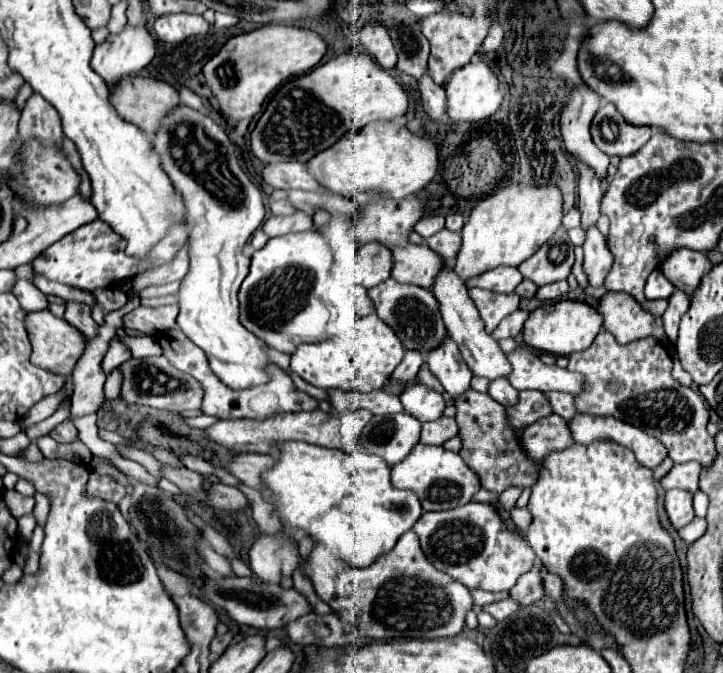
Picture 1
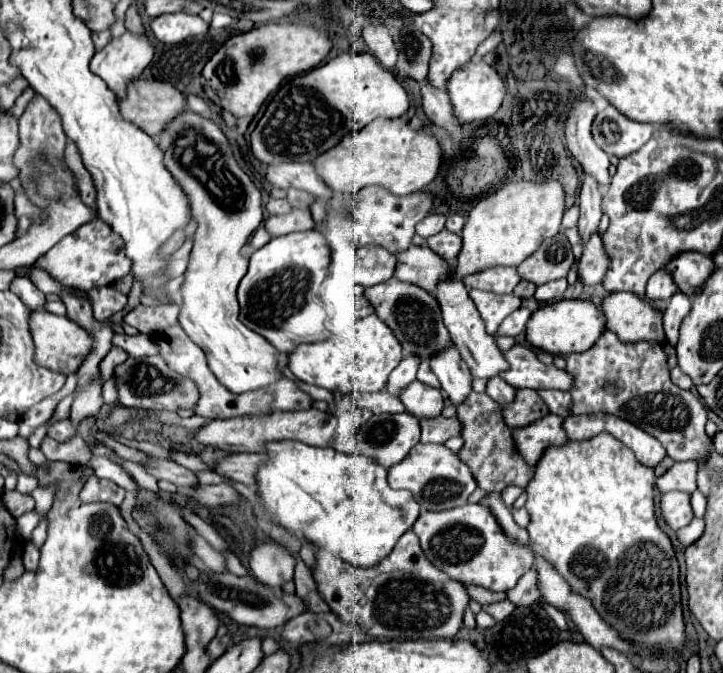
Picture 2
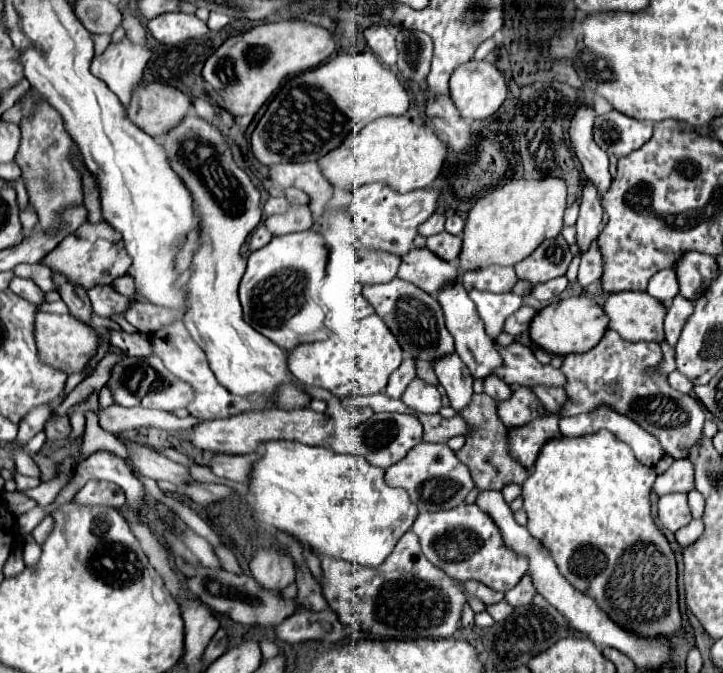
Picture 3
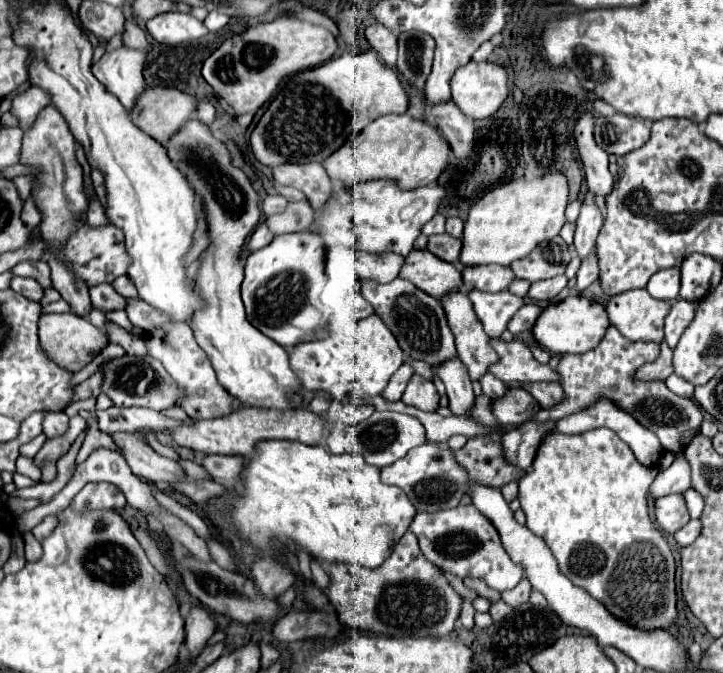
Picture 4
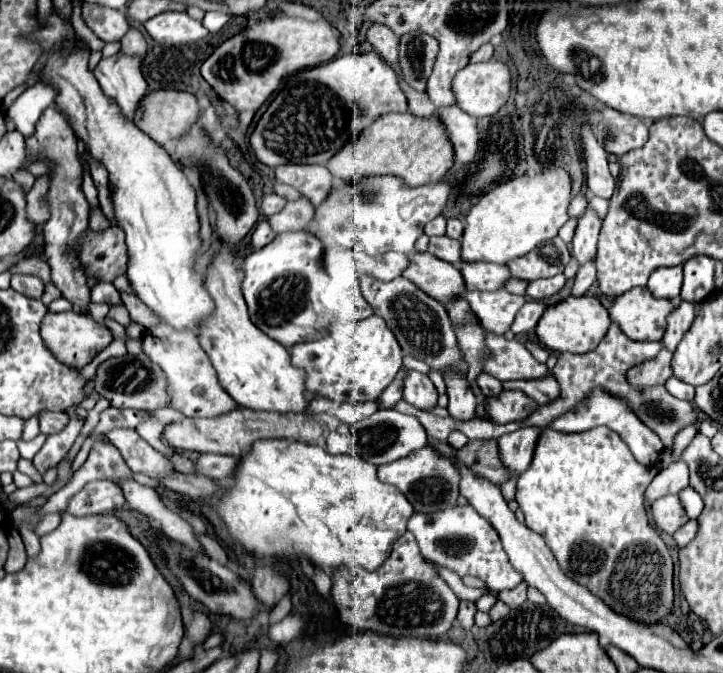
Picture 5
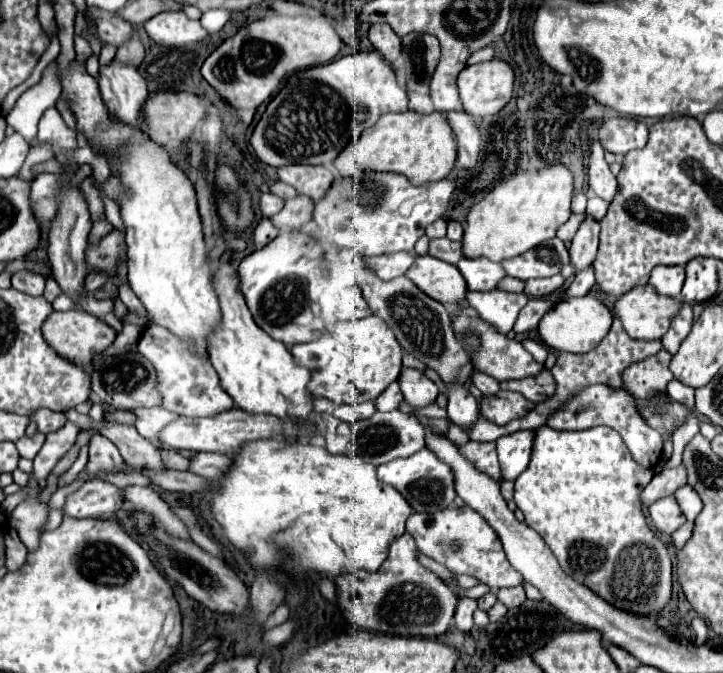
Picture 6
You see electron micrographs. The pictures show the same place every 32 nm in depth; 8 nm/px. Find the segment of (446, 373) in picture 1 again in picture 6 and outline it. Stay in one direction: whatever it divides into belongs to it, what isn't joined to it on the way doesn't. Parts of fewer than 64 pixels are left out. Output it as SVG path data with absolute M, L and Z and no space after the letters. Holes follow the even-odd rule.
M460 386L460 390L452 390L452 394L448 394L446 410L448 410L448 418L456 426L460 426L464 432L468 432L480 418L478 402L464 386Z

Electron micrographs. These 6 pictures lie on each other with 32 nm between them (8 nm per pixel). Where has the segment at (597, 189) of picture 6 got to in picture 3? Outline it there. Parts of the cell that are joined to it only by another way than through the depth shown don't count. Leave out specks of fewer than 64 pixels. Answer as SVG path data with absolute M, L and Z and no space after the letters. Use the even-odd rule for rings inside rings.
M578 108L570 126L570 146L574 146L574 152L582 162L586 180L598 190L598 194L604 194L612 186L612 176L608 172L608 154L592 138L594 118L596 112L592 108Z

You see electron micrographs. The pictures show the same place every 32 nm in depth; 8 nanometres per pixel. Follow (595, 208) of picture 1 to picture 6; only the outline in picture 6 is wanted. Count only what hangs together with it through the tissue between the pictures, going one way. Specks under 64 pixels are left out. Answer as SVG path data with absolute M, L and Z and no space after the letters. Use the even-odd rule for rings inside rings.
M586 216L580 230L572 238L568 252L570 252L570 264L574 266L576 272L588 268L594 262L596 250L598 250L598 230L600 230L598 222L594 218Z

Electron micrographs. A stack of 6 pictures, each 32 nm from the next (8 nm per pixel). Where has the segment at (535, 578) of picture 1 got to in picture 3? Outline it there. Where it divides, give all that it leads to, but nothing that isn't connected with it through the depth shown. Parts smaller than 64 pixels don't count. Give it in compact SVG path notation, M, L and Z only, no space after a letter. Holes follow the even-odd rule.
M522 576L522 580L508 592L504 592L504 600L510 604L510 606L522 606L522 604L530 604L532 596L536 594L534 586L532 586L532 580L530 576Z

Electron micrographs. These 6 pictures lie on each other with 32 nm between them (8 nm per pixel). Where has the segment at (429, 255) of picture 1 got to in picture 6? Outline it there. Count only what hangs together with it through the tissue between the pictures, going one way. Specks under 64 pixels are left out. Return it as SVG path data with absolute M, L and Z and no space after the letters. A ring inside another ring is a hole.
M424 256L416 258L414 266L406 272L406 276L420 286L430 298L442 304L464 304L466 302L466 282L460 270L448 262L440 262L438 258Z

